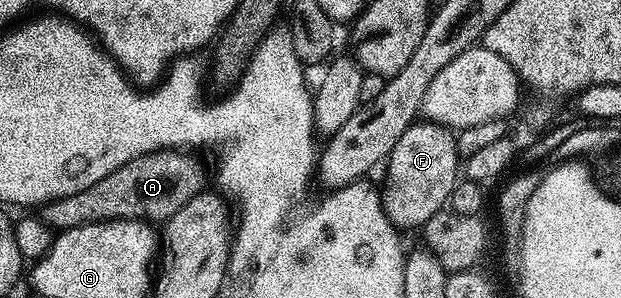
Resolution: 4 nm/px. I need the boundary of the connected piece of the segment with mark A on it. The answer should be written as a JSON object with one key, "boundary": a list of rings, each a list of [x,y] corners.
{"boundary":[[[163,150],[136,158],[120,166],[120,170],[112,170],[108,178],[100,178],[100,182],[88,186],[88,190],[80,190],[80,194],[68,194],[41,205],[40,219],[55,233],[109,220],[170,220],[180,206],[204,188],[201,168],[186,156],[189,155],[180,150]]]}

